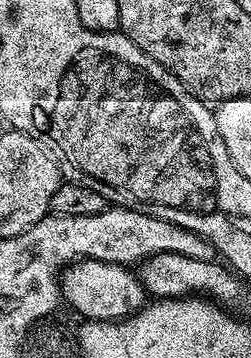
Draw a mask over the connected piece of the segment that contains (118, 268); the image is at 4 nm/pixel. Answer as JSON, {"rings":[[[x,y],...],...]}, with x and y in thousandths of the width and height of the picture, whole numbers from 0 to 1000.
{"rings":[[[311,726],[239,763],[239,821],[311,880],[355,894],[498,894],[582,846],[582,818],[554,768],[522,746],[402,726]]]}

